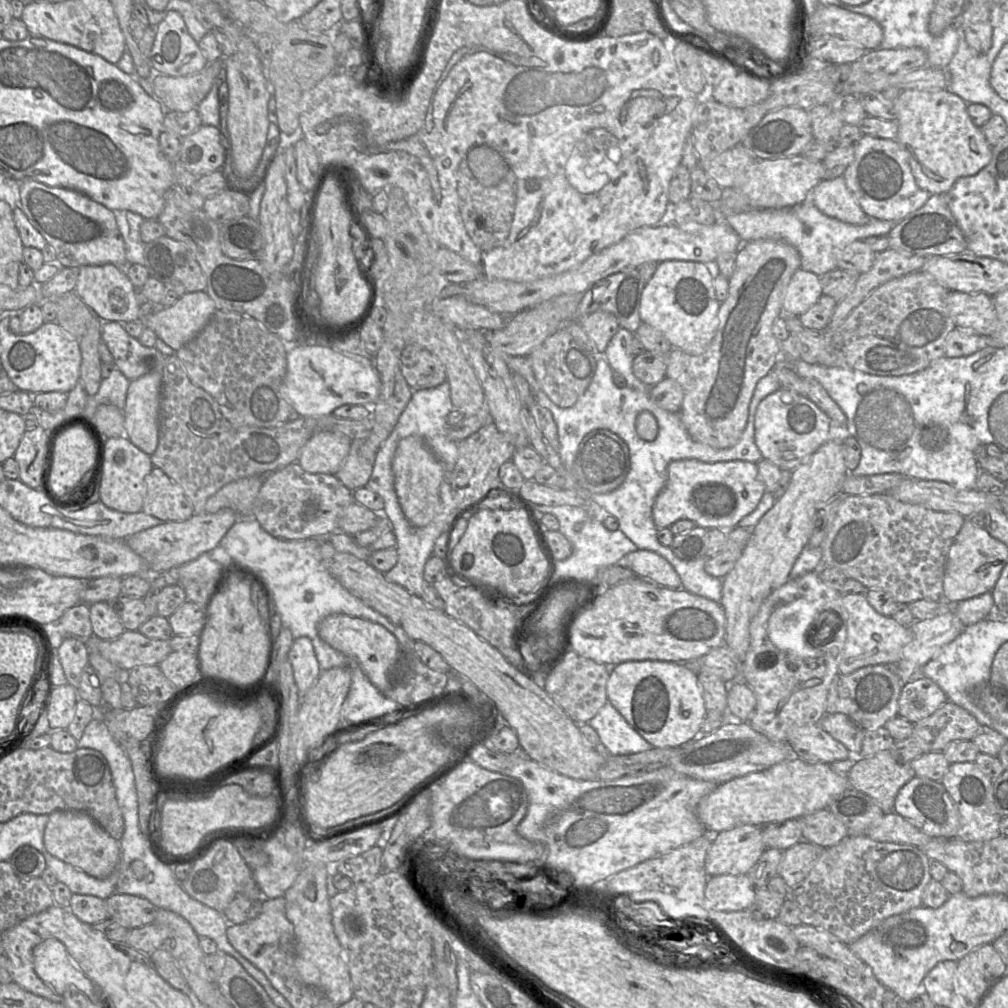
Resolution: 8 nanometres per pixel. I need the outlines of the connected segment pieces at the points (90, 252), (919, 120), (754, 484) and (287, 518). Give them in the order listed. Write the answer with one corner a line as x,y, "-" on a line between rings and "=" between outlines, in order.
34,180
21,183
20,200
20,209
53,248
60,267
128,265
124,239
111,209
79,191
51,187
=
948,89
904,90
894,102
897,142
908,154
917,185
931,195
947,194
962,177
976,175
992,158
992,147
972,122
968,104
=
694,459
671,461
667,480
652,507
657,529
669,528
678,520
691,520
697,526
728,531
750,514
765,493
756,463
733,460
704,463
=
291,463
264,477
251,516
271,536
286,540
325,537
338,529
341,511
353,502
353,491
331,474
314,474

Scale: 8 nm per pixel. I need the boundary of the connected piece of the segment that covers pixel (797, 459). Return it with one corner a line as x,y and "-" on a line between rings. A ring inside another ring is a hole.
780,387
758,404
754,430
755,444
762,458
781,470
792,471
830,439
830,418
806,396
-
784,395
791,395
792,402
784,404
781,400

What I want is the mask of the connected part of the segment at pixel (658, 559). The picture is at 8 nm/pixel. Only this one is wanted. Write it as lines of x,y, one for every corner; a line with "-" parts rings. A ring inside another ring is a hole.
636,550
625,555
615,565
629,568
636,576
669,589
680,589
681,579
672,565
659,554

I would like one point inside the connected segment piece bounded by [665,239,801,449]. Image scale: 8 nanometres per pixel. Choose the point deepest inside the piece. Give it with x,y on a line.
718,385

